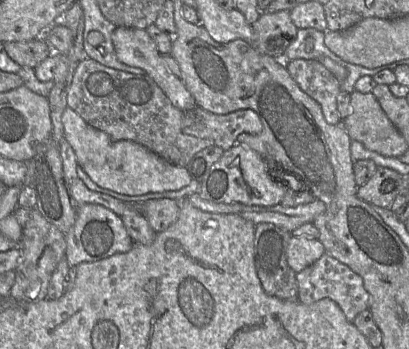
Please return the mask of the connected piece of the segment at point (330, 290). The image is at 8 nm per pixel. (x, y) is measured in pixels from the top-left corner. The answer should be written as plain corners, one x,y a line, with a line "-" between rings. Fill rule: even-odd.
324,253
317,261
296,273
298,301
312,304
322,299
336,302
343,311
347,321
353,322
357,314
369,309
370,295
363,286
363,279
347,265

